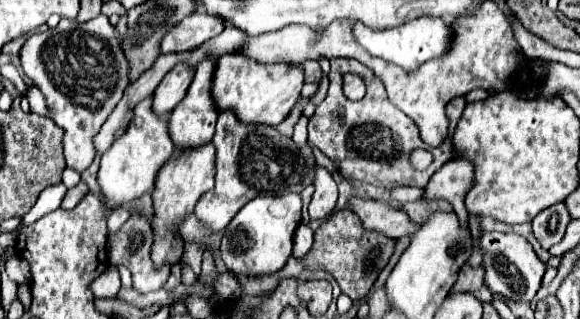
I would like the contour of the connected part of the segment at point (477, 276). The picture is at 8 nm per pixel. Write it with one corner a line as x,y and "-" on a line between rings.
464,265
456,279
456,287
452,287
452,293
472,293
480,301
486,301
486,303
492,301
492,293
484,285
484,269
482,267

